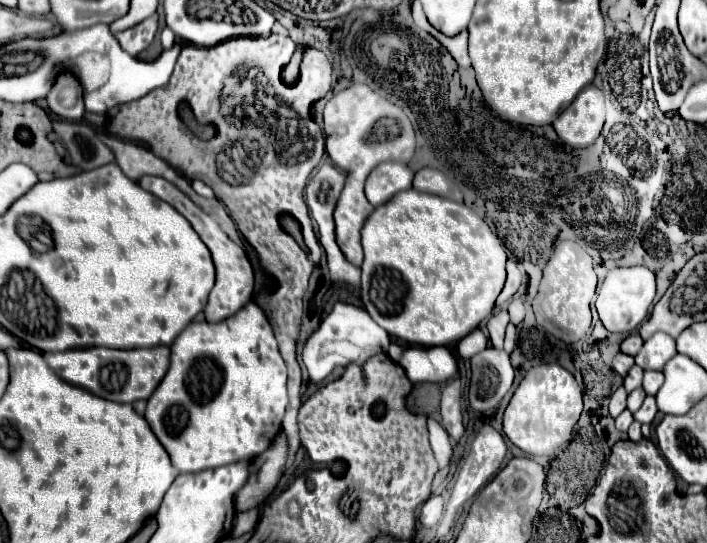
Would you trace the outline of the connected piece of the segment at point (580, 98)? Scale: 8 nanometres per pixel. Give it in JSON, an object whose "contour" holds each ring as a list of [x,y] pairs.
{"contour":[[[589,84],[577,94],[571,106],[559,114],[553,128],[565,144],[573,148],[587,148],[597,140],[603,122],[605,96],[597,86]]]}

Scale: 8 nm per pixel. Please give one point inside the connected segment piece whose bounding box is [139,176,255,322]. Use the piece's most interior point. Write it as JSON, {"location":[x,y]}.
{"location":[235,283]}

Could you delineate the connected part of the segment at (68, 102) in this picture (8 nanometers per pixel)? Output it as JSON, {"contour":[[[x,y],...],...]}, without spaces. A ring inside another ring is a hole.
{"contour":[[[61,72],[47,94],[47,104],[51,112],[65,120],[81,120],[83,106],[83,86],[73,72]]]}

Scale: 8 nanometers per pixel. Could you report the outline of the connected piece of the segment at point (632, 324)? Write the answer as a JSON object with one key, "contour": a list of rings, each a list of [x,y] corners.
{"contour":[[[631,266],[631,268],[615,268],[607,274],[599,296],[597,296],[597,312],[603,326],[609,332],[629,334],[633,332],[649,314],[649,308],[655,298],[655,274],[645,266]]]}

